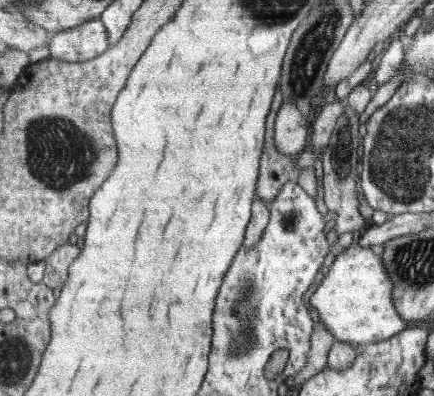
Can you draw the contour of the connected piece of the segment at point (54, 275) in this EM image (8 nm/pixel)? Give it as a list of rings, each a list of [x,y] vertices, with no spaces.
[[[71,243],[61,245],[47,260],[44,283],[55,291],[60,291],[67,283],[70,267],[81,254],[81,249]]]

